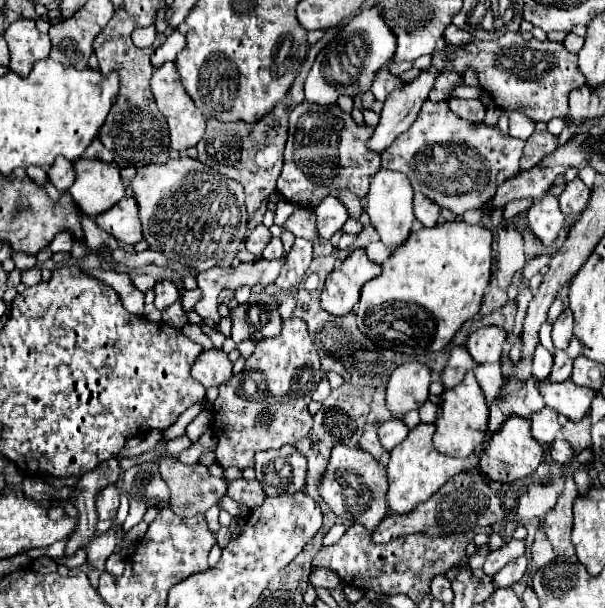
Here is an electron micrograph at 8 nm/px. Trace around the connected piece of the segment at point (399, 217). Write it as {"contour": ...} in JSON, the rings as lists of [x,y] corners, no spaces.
{"contour":[[[378,169],[378,173],[372,177],[370,191],[366,197],[366,213],[372,221],[372,227],[380,233],[380,239],[386,247],[396,249],[410,235],[410,227],[414,223],[412,199],[414,199],[414,189],[412,189],[408,177],[404,177],[404,173]]]}

